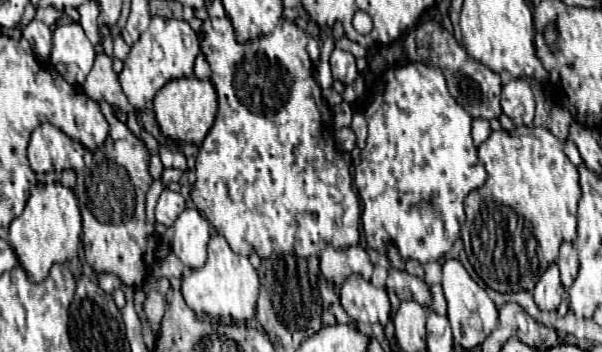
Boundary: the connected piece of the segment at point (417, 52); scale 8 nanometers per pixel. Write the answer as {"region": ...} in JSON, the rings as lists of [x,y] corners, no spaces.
{"region":[[[435,20],[421,22],[415,30],[411,30],[405,36],[403,44],[405,44],[405,54],[411,62],[421,60],[421,62],[427,62],[429,66],[439,66],[443,70],[451,94],[457,98],[457,102],[461,102],[461,106],[473,118],[491,120],[491,118],[499,118],[503,114],[501,106],[499,106],[499,96],[501,96],[499,74],[491,72],[483,64],[469,58],[467,52],[457,44],[453,34],[449,34],[439,22],[435,22]]]}

